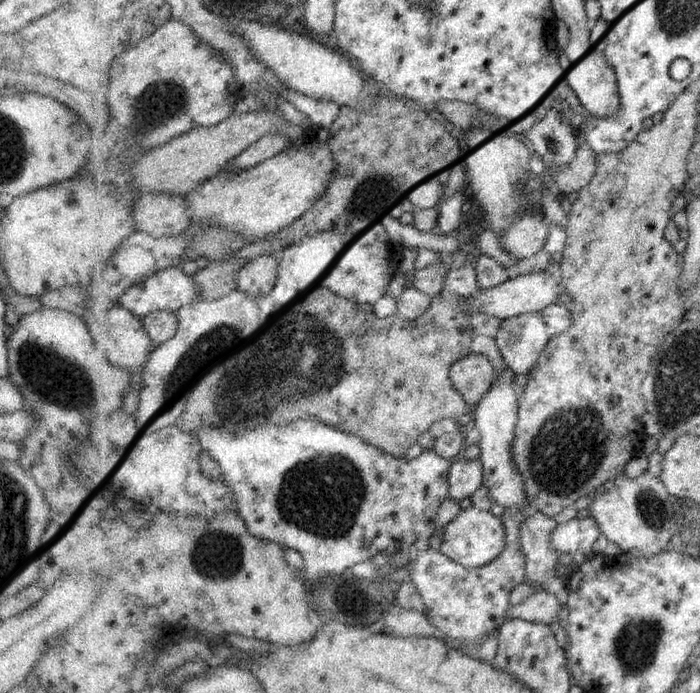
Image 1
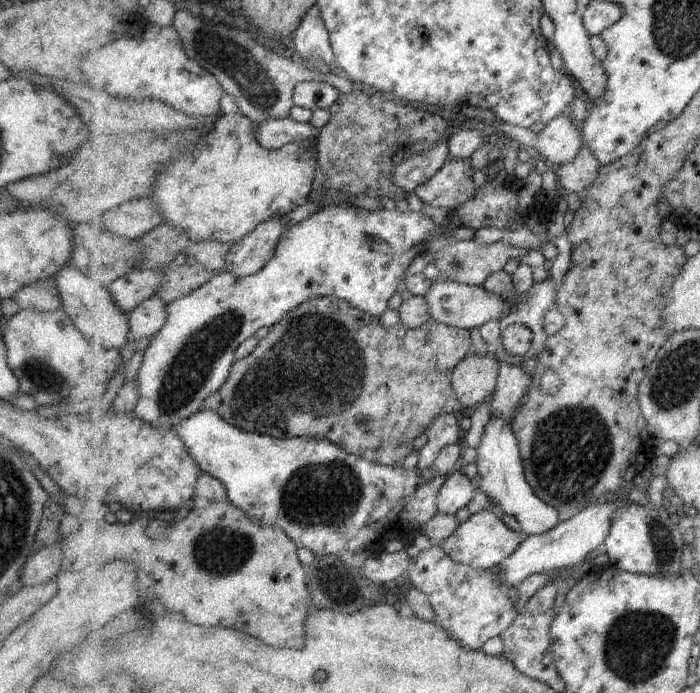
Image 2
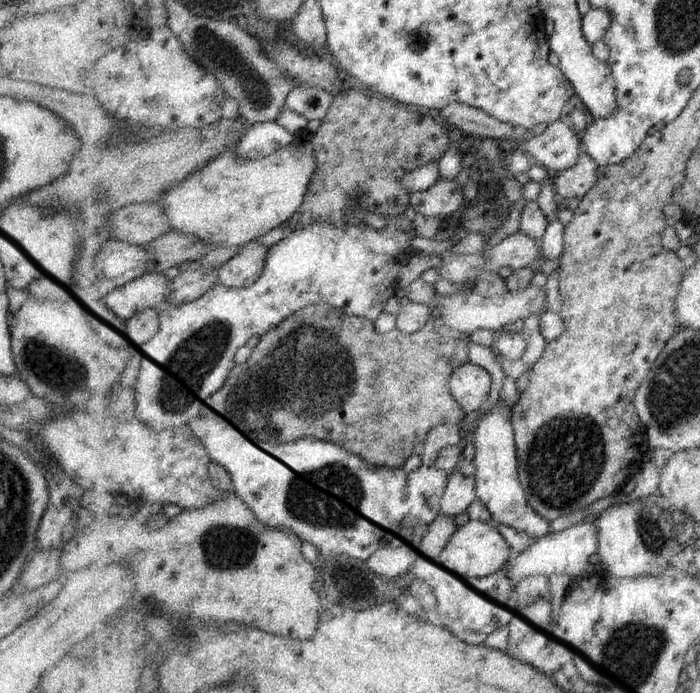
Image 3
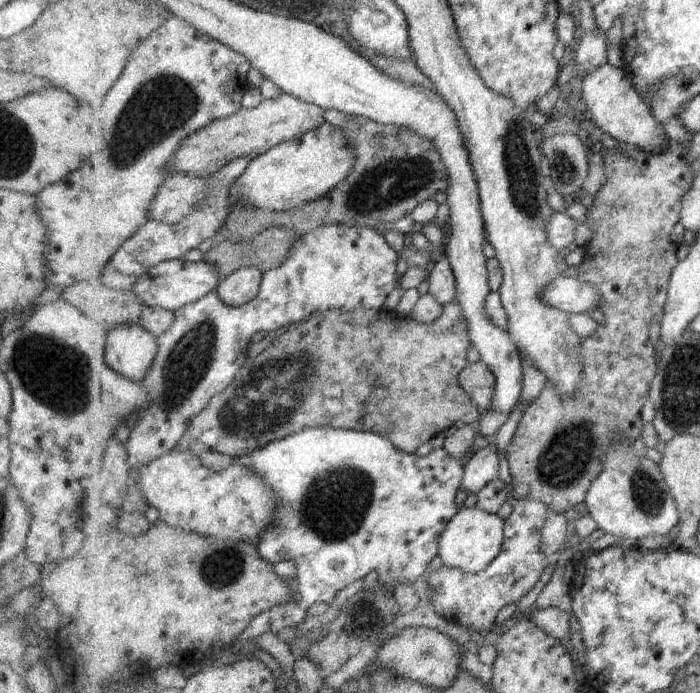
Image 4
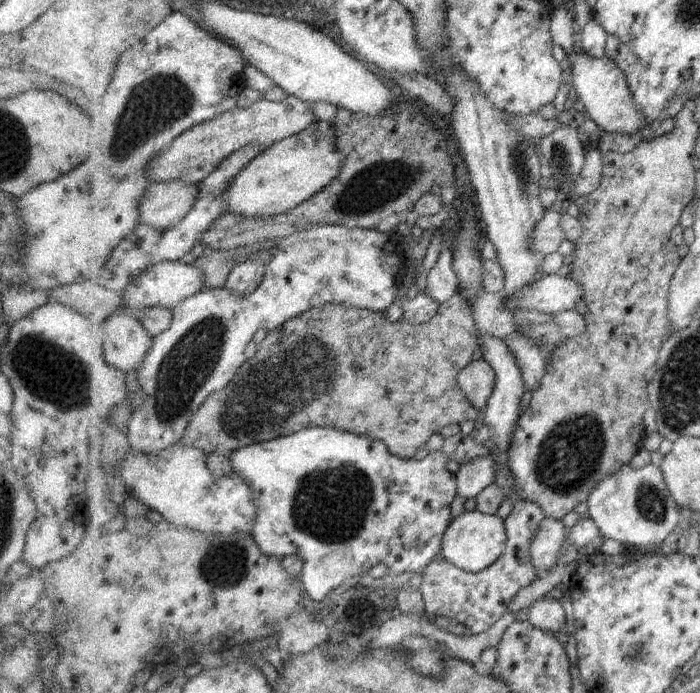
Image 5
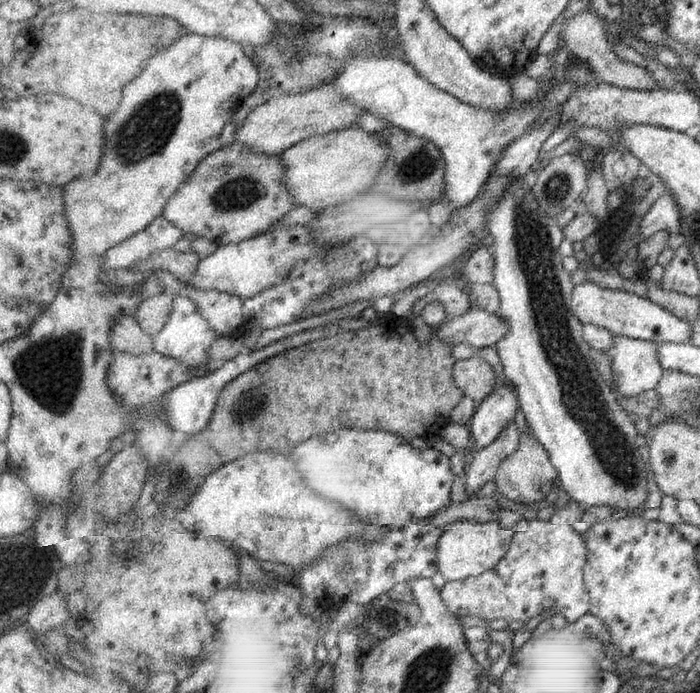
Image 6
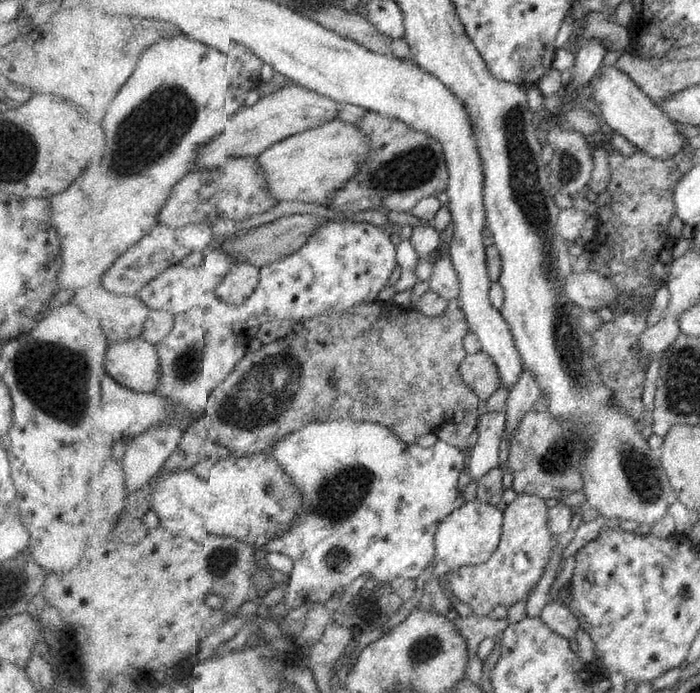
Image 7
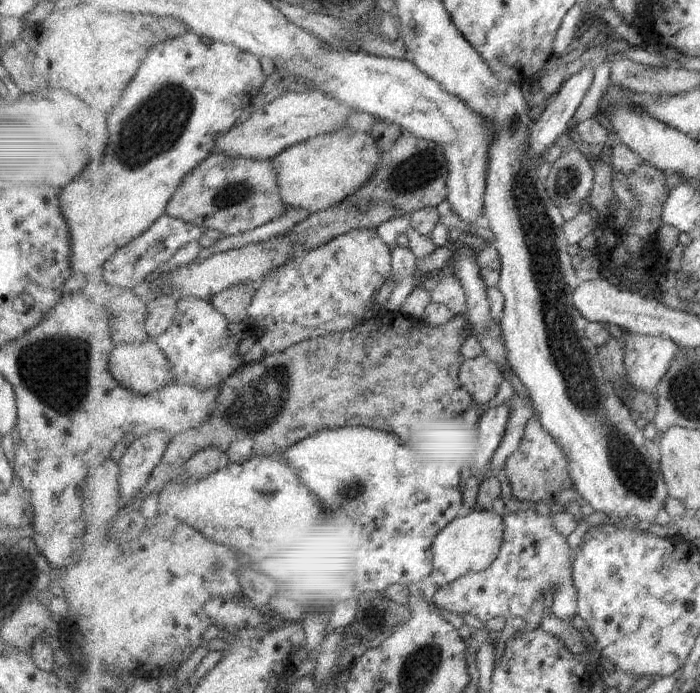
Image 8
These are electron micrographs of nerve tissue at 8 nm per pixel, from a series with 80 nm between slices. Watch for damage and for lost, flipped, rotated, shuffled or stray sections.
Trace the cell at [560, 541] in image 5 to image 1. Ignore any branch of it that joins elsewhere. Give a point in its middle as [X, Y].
[536, 540]

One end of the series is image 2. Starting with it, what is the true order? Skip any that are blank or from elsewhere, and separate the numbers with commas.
2, 3, 1, 5, 4, 7, 8, 6

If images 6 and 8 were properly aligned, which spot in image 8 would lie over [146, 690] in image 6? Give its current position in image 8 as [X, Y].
[138, 691]

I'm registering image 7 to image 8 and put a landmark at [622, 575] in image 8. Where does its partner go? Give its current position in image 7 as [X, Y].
[622, 568]

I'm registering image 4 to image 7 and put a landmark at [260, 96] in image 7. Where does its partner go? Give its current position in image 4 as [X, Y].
[260, 103]

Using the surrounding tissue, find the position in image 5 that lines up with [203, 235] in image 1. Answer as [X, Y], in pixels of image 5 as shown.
[196, 228]

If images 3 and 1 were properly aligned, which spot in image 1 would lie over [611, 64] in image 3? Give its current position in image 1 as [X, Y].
[605, 54]

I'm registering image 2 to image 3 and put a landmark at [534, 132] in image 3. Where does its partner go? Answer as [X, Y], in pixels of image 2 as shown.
[536, 129]

